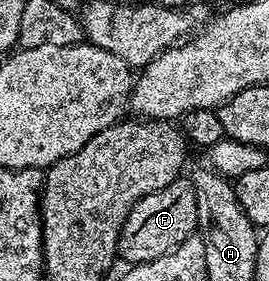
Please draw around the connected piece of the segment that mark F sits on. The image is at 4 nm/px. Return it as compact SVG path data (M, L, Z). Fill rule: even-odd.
M180 177L175 182L165 185L165 189L157 189L141 197L141 201L133 205L119 231L118 258L124 259L124 264L127 265L148 263L177 249L177 245L188 239L198 226L195 191L186 178Z

